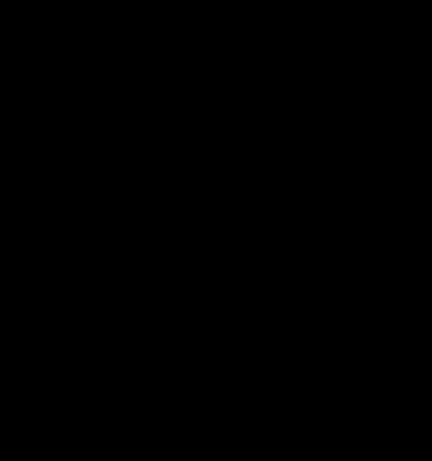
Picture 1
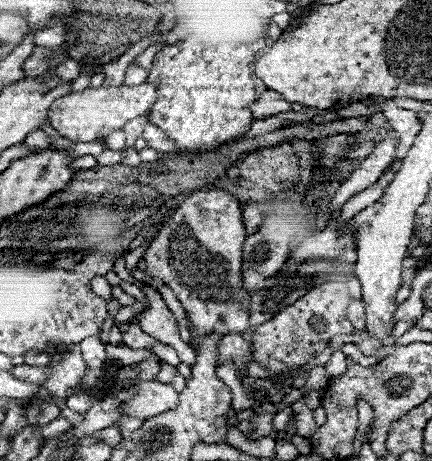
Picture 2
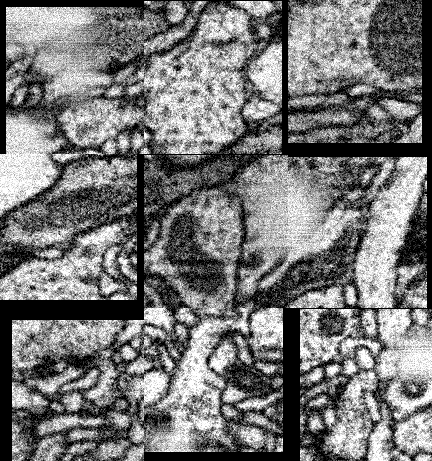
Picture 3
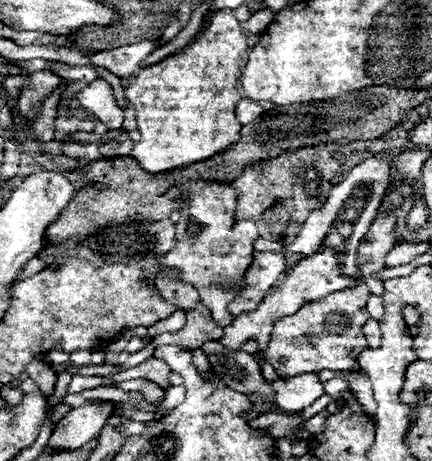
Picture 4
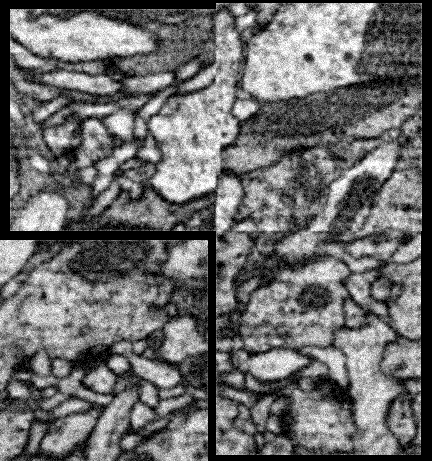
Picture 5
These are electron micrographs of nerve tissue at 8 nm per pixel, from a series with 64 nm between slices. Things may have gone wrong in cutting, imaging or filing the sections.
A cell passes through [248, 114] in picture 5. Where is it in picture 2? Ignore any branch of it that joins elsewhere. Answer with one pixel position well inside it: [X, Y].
[269, 104]

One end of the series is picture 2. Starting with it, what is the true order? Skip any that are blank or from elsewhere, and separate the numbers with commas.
2, 3, 4, 5

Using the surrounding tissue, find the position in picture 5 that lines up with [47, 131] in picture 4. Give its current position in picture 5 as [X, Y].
[72, 158]

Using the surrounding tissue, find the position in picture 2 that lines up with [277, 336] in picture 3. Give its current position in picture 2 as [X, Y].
[282, 346]

